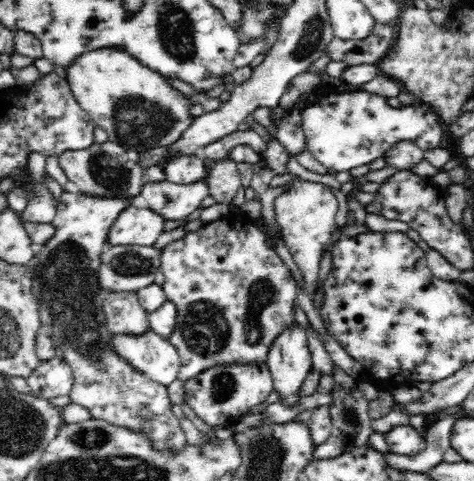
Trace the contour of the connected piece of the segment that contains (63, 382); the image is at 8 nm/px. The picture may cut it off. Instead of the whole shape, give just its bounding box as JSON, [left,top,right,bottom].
[26,357,74,399]

